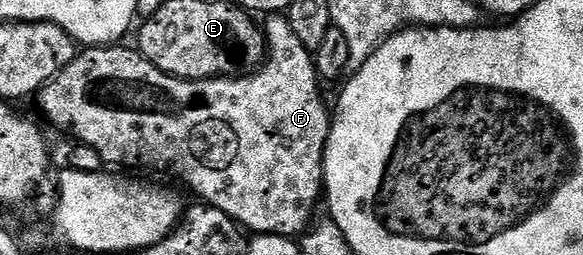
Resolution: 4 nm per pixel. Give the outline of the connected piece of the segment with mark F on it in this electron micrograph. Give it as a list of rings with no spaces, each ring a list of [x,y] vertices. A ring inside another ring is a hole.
[[[268,17],[265,22],[265,37],[269,47],[269,57],[258,70],[244,73],[242,76],[206,78],[205,80],[175,78],[171,74],[161,72],[161,68],[157,68],[150,60],[144,58],[138,49],[126,50],[126,45],[123,44],[93,46],[76,53],[74,60],[39,91],[37,101],[39,101],[40,108],[43,109],[44,116],[53,125],[68,130],[75,137],[76,143],[89,148],[97,148],[97,152],[101,152],[101,160],[108,167],[140,166],[143,170],[164,170],[165,173],[180,178],[199,197],[196,199],[225,212],[234,222],[238,222],[240,227],[255,234],[280,234],[282,238],[294,239],[296,236],[302,235],[312,225],[313,219],[316,217],[316,215],[314,216],[315,209],[321,206],[321,199],[325,194],[323,153],[327,147],[327,137],[331,131],[333,114],[329,106],[327,110],[326,104],[323,103],[323,94],[319,91],[321,79],[315,70],[315,59],[312,51],[307,50],[305,44],[301,44],[301,40],[297,38],[297,32],[293,32],[287,17]]]

